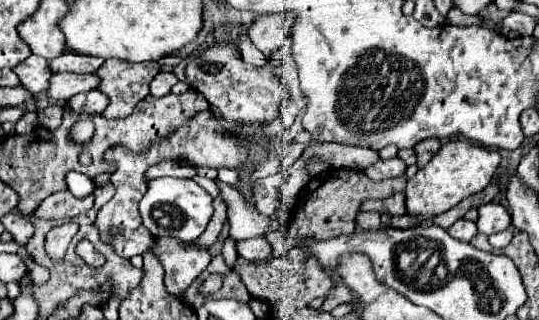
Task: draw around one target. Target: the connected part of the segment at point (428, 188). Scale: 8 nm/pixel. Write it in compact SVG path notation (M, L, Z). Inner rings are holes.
M471 141L445 143L437 151L437 155L423 169L419 169L413 179L407 181L407 187L405 187L407 215L413 215L419 223L423 223L423 221L451 209L459 201L483 191L489 185L499 161L501 161L501 155L497 151L479 147Z

